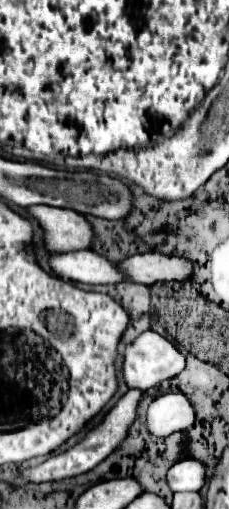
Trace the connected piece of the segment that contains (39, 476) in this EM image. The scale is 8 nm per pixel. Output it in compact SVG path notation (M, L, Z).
M129 390L117 404L113 410L109 410L109 414L105 416L105 420L93 428L85 440L81 440L77 446L69 448L67 452L59 454L59 456L51 456L49 460L45 460L43 464L25 470L23 474L31 480L31 482L47 482L47 480L63 480L63 478L73 478L79 474L85 474L89 470L93 470L99 462L103 462L113 450L117 450L117 446L127 438L129 426L133 426L133 422L137 420L137 406L141 400L143 392L141 390Z

